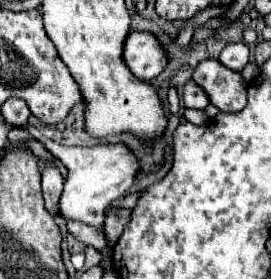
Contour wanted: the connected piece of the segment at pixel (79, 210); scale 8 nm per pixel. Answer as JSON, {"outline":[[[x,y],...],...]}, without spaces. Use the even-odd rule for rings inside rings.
{"outline":[[[26,123],[22,128],[31,137],[48,147],[50,153],[58,153],[62,163],[68,167],[68,181],[64,183],[64,193],[62,193],[62,201],[60,201],[62,217],[66,221],[76,219],[76,221],[82,221],[82,223],[92,225],[96,229],[102,229],[104,209],[112,201],[124,197],[124,193],[136,181],[136,175],[140,171],[140,161],[138,161],[136,153],[124,143],[118,143],[118,145],[108,143],[108,145],[94,145],[94,147],[64,147],[64,145],[58,145],[58,143],[46,138],[30,123]]]}

